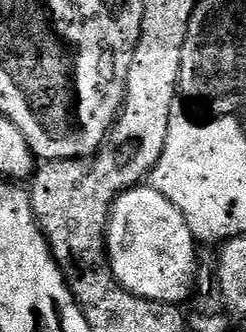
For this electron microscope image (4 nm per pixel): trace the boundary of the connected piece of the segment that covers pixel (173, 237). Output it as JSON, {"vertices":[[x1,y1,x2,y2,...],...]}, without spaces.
{"vertices":[[151,185,133,187,130,191,124,191,113,202,113,209,109,212,109,228,105,234,105,246,109,269,113,276,133,295,141,299,150,299,156,303,171,303,185,305,185,302,193,295,193,286,197,283,197,250,199,244,197,238,191,233,183,213,163,197]]}

